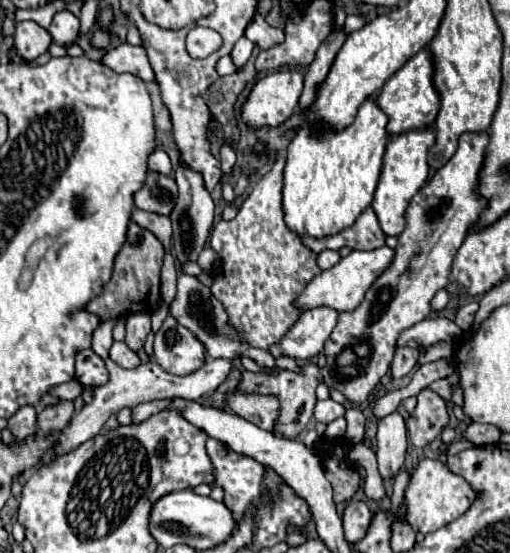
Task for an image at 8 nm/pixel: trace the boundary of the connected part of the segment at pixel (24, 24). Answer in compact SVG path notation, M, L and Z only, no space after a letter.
M20 21L16 25L16 53L22 61L34 61L38 59L42 53L48 51L52 39L50 33L46 29L42 29L38 23L34 21Z

